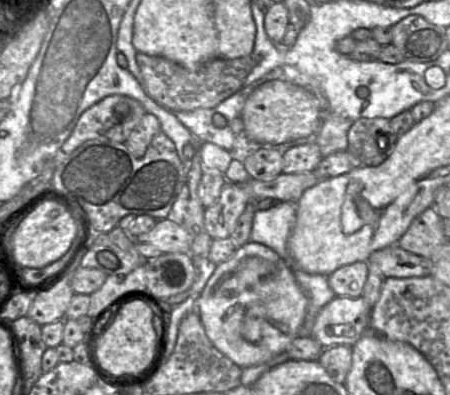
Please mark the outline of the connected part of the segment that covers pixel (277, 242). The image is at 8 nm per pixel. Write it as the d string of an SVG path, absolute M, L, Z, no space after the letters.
M279 202L267 210L255 210L249 240L274 250L291 267L287 242L296 221L296 203Z

